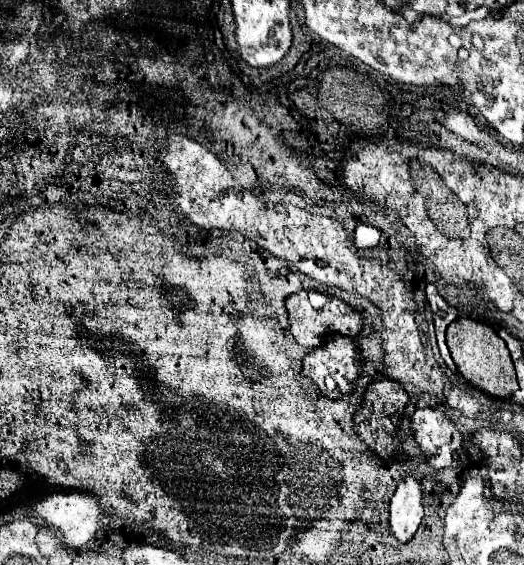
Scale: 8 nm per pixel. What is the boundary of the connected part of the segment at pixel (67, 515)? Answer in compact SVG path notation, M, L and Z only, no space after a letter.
M54 493L36 503L36 513L46 525L62 531L62 541L68 547L78 547L94 537L94 525L100 519L100 505L92 493Z

